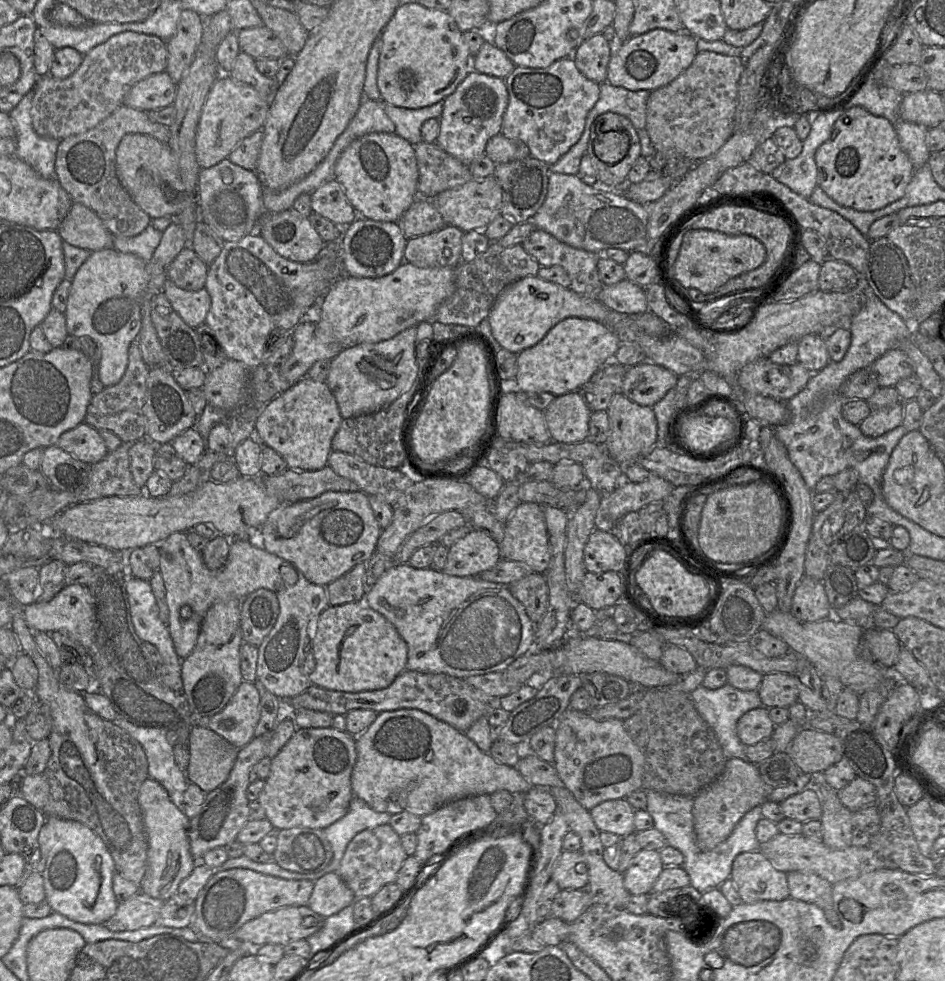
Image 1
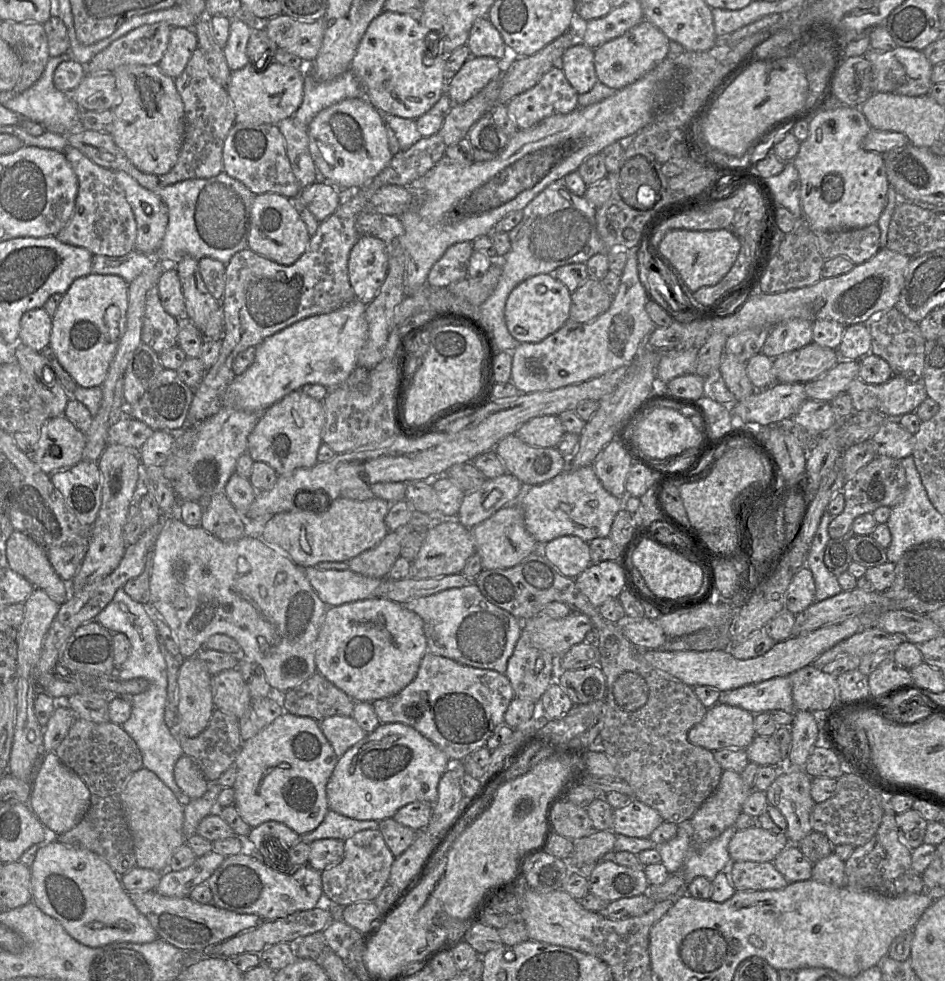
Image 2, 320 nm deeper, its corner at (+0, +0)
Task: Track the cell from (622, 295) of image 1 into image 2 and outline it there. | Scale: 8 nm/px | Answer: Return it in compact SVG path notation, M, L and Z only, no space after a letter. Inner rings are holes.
M589 277L572 293L569 321L593 321L610 308L613 297L603 288L601 280Z

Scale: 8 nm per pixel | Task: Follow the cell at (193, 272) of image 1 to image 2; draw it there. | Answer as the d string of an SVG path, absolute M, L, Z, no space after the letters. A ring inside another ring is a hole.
M168 266L157 283L157 289L164 310L174 318L186 315L186 307L181 283L173 266Z

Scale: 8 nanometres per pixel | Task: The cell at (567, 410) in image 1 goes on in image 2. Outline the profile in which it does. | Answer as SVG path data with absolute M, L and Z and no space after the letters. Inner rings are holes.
M557 415L535 417L521 426L515 435L531 447L557 447L565 430Z

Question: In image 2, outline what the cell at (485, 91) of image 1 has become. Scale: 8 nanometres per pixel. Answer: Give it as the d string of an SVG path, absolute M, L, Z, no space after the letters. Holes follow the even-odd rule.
M471 56L447 83L447 95L453 105L463 104L501 75L502 62L492 57Z

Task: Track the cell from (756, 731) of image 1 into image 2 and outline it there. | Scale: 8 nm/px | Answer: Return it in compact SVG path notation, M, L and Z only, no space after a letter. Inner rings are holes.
M718 702L688 731L688 740L710 751L746 749L756 736L754 717L745 709Z

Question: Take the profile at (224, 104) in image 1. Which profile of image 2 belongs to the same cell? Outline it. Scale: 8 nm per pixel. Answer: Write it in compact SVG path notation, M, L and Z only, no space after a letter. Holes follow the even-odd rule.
M271 62L265 69L257 70L249 63L231 73L226 86L235 109L236 123L278 124L281 120L293 117L304 97L305 69L295 69Z

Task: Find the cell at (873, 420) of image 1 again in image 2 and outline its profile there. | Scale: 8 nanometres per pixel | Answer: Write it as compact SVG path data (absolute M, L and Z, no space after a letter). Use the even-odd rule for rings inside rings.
M897 375L881 384L867 384L857 377L848 385L847 393L855 411L879 411L891 419L915 412L928 397L923 380L910 382Z

